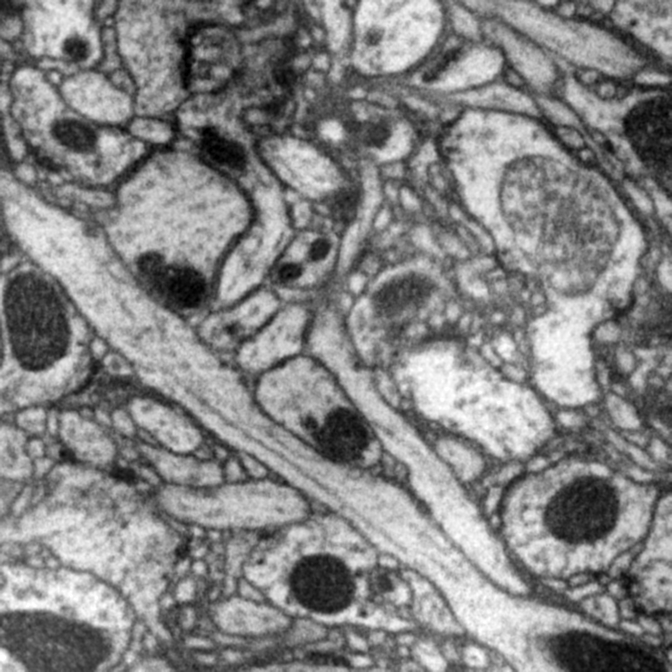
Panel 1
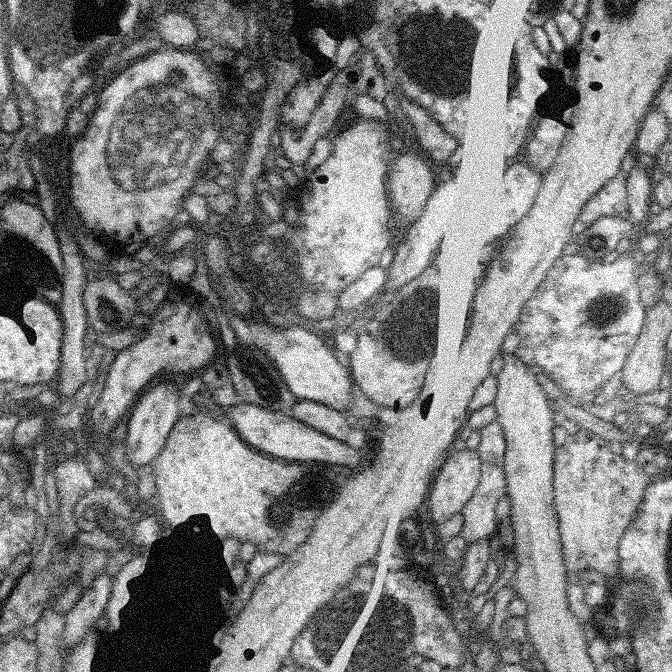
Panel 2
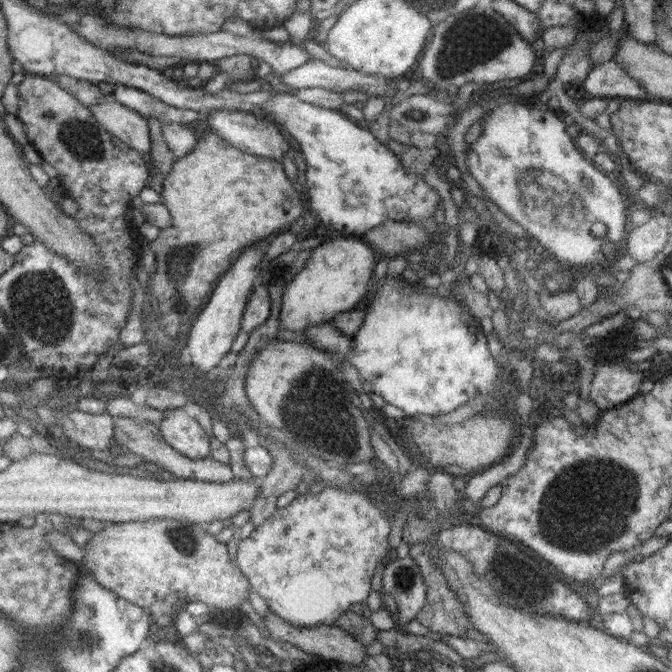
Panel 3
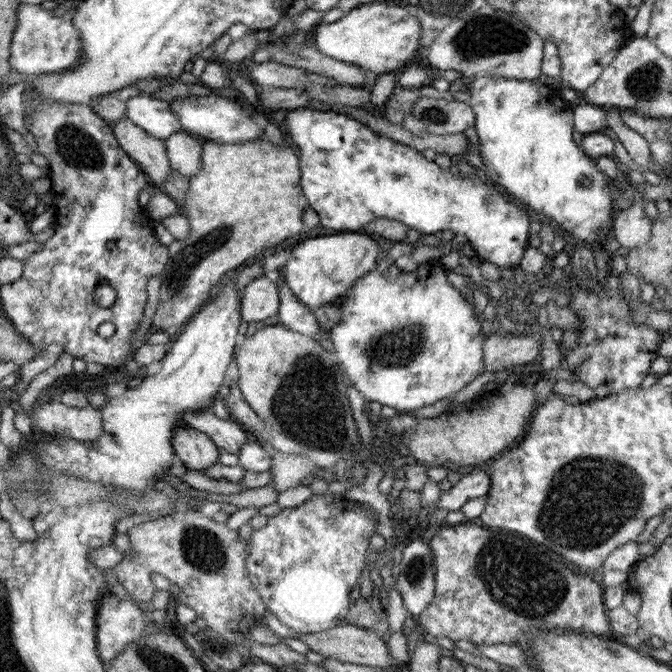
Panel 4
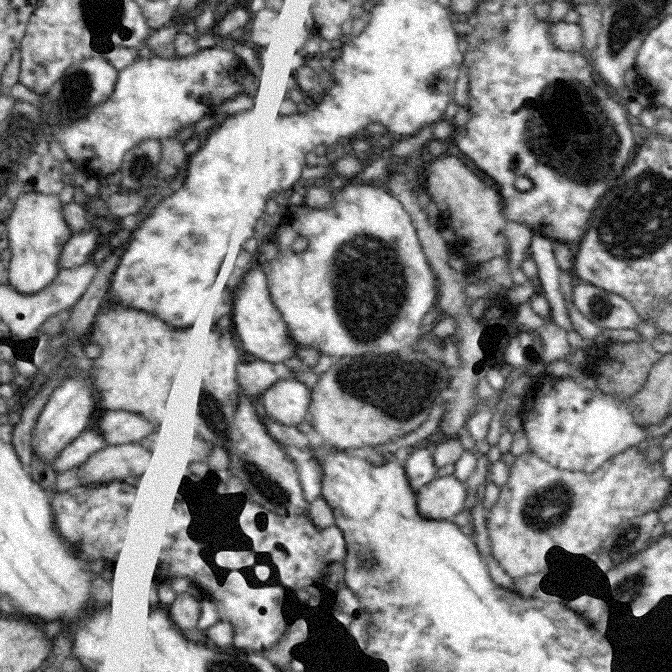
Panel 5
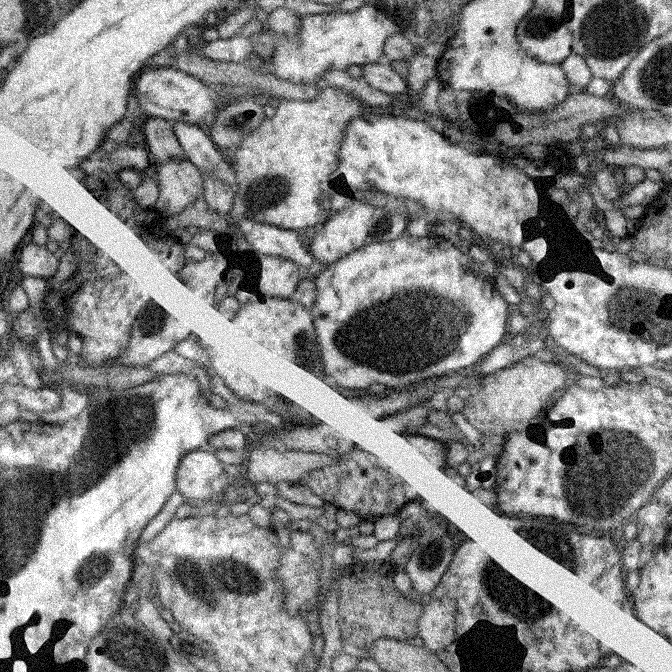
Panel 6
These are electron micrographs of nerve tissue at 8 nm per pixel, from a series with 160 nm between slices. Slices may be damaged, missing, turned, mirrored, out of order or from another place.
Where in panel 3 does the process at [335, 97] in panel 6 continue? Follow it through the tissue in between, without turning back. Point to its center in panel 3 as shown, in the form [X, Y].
[220, 199]

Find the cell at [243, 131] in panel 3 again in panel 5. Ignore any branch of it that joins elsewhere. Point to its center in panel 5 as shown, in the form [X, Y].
[67, 412]

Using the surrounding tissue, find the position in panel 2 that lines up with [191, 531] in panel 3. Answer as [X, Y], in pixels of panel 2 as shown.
[557, 446]

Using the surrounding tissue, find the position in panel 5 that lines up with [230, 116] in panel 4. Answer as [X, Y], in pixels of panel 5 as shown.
[76, 382]

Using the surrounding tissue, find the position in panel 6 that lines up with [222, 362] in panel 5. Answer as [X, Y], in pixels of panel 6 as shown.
[291, 215]

